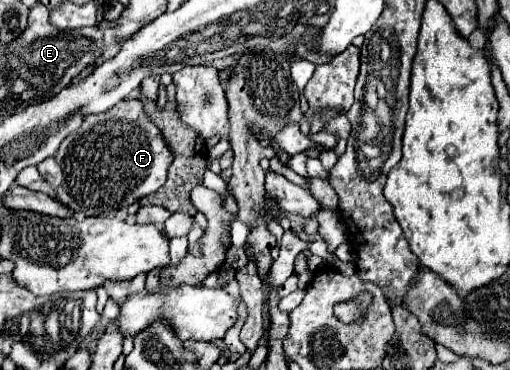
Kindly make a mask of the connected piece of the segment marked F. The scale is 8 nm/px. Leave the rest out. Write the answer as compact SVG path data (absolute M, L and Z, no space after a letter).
M127 100L115 104L107 112L85 116L83 124L61 142L59 150L53 156L45 158L41 164L37 164L37 170L55 188L61 204L85 216L101 216L111 210L127 208L135 200L157 192L167 180L167 170L171 162L173 152L169 150L161 130L145 116L141 100Z

